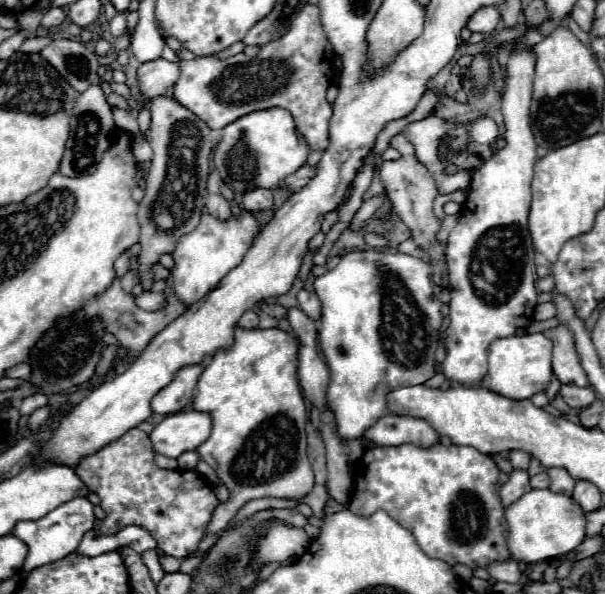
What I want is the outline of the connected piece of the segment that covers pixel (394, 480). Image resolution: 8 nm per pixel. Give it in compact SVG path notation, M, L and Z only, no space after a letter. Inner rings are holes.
M436 443L432 447L420 445L398 445L398 447L372 447L364 453L364 457L354 465L354 493L348 503L348 509L358 517L368 517L378 509L384 509L390 517L400 521L412 535L428 557L446 561L448 565L468 565L472 569L488 567L494 561L510 559L508 553L508 523L504 517L504 505L500 501L500 485L498 475L500 469L490 455L482 455L474 447L460 445L442 445ZM466 493L474 493L486 513L486 523L478 523L478 513L468 513L470 505L466 501Z

